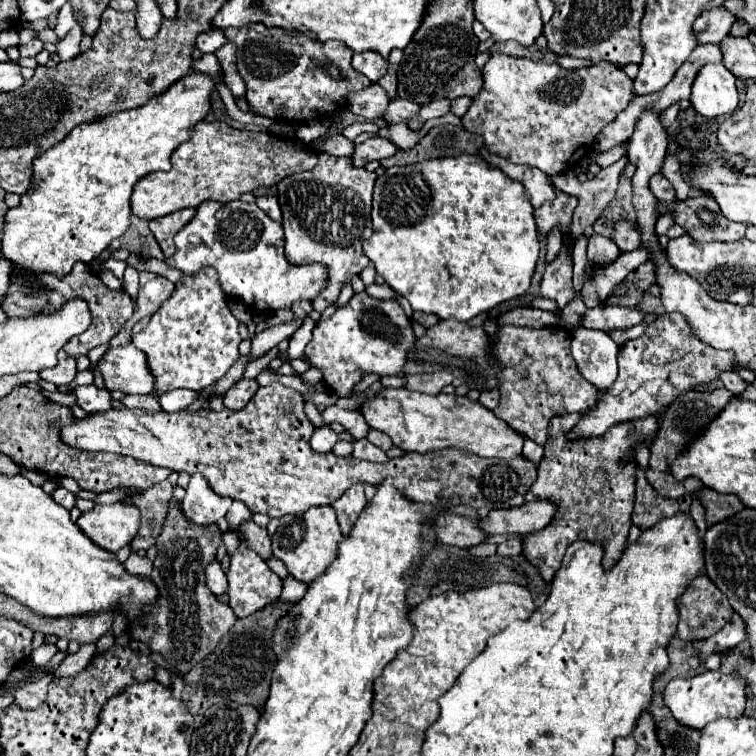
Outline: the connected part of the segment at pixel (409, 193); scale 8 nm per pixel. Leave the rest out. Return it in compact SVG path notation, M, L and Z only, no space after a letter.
M476 155L388 167L374 185L374 233L364 243L364 253L374 263L378 275L382 275L396 293L404 295L414 311L434 313L440 319L456 317L468 321L528 291L540 257L540 241L532 211L534 207L524 195L524 185Z

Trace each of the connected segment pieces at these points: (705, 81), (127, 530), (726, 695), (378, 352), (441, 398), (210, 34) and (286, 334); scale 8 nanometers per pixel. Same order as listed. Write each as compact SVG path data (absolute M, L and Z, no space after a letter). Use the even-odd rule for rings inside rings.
M704 65L694 79L690 103L704 117L732 115L740 103L736 77L724 65Z
M124 501L94 505L94 509L82 513L76 523L96 545L116 553L134 539L140 527L140 511L134 503Z
M702 671L692 679L672 679L666 685L664 701L682 725L702 729L720 717L740 717L748 701L748 685L740 673L724 675L722 671Z
M360 293L360 295L354 295L348 301L348 305L344 305L342 309L336 309L336 313L328 321L322 321L314 327L314 337L306 345L304 359L324 373L322 381L332 395L352 397L354 387L370 373L376 373L380 377L400 375L404 369L404 363L408 361L408 351L414 345L416 345L416 335L412 331L412 321L404 315L404 311L396 299L386 299L386 301L382 299L380 301L380 299L368 297L366 293Z
M382 389L382 393L366 401L360 411L368 425L390 435L392 443L406 453L428 453L442 449L464 449L480 457L514 459L522 455L524 435L516 433L502 419L478 401L458 395L424 395L408 389Z
M210 29L210 31L202 31L196 39L196 45L200 47L202 53L214 53L218 47L222 47L226 43L226 37L220 29Z
M294 319L290 323L284 323L280 327L268 327L264 329L262 333L256 333L254 339L252 339L252 357L262 357L264 353L268 353L272 347L276 347L280 341L284 339L290 339L292 333L302 325L302 319Z

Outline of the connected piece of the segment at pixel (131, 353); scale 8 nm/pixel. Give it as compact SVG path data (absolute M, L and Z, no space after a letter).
M134 345L108 349L96 369L104 375L110 391L122 391L126 395L148 395L154 391L156 379L148 371L148 359Z

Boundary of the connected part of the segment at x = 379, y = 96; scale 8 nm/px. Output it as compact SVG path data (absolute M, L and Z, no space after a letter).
M372 83L368 89L356 91L348 95L348 107L352 113L364 117L364 119L378 119L384 115L390 99L386 91L378 83Z

